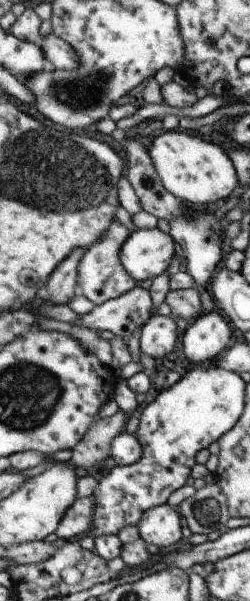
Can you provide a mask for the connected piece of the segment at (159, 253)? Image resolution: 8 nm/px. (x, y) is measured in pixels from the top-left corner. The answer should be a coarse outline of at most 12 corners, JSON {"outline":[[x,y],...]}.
{"outline":[[160,227],[136,230],[121,260],[135,280],[162,275],[176,241]]}

